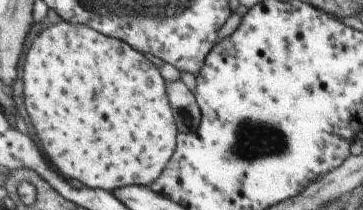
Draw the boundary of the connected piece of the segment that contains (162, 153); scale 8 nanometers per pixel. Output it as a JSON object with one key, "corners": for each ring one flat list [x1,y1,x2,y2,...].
{"corners":[[64,20,54,25,46,24,42,32,32,41,28,51,26,51,24,65,22,65,22,79,24,79,26,111,30,116,30,123,34,127,34,133,36,133,36,137,40,141,40,147,42,147,42,151,46,155,45,159,64,178,72,177,78,179,88,188,101,189,107,192,125,186,149,186,160,177,160,174,166,169,168,161,174,155,174,151,176,151,176,136,179,131,178,127,176,127,172,105,168,101,168,93,166,93,167,81,164,80,160,69,153,62,146,58,142,52,130,47,125,41,104,35,104,33,100,33,100,31,88,27,88,25,72,25,72,23]]}

